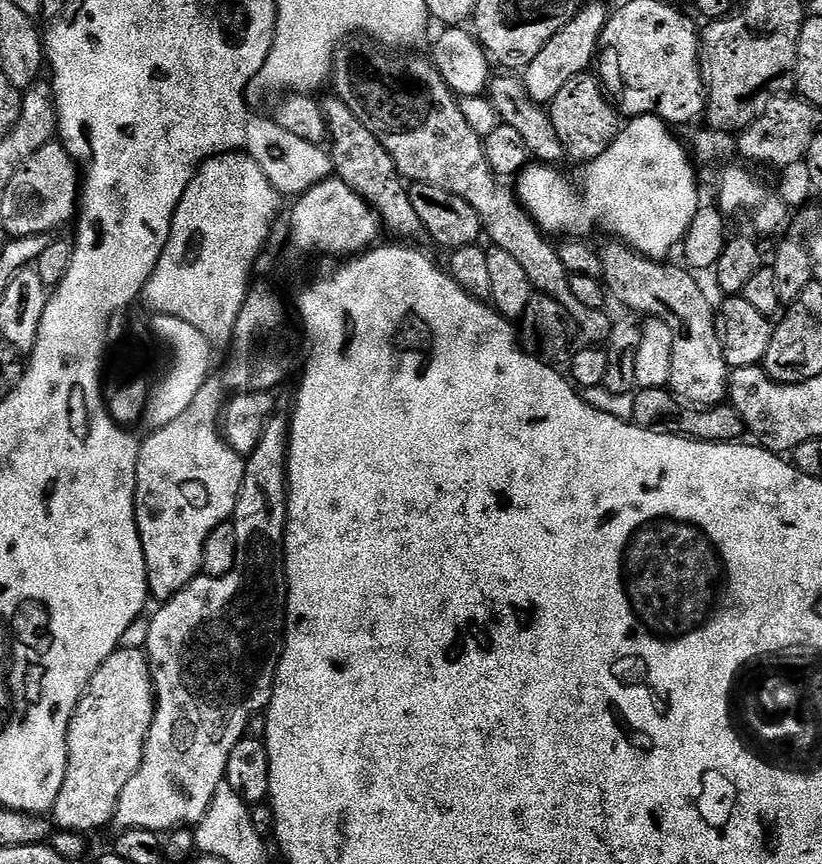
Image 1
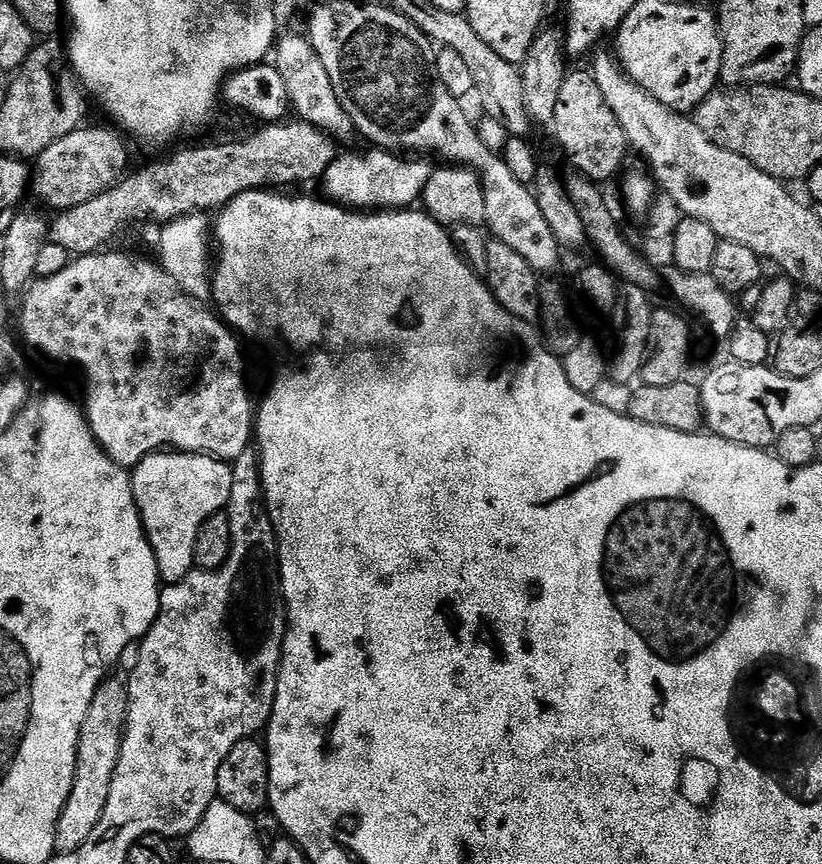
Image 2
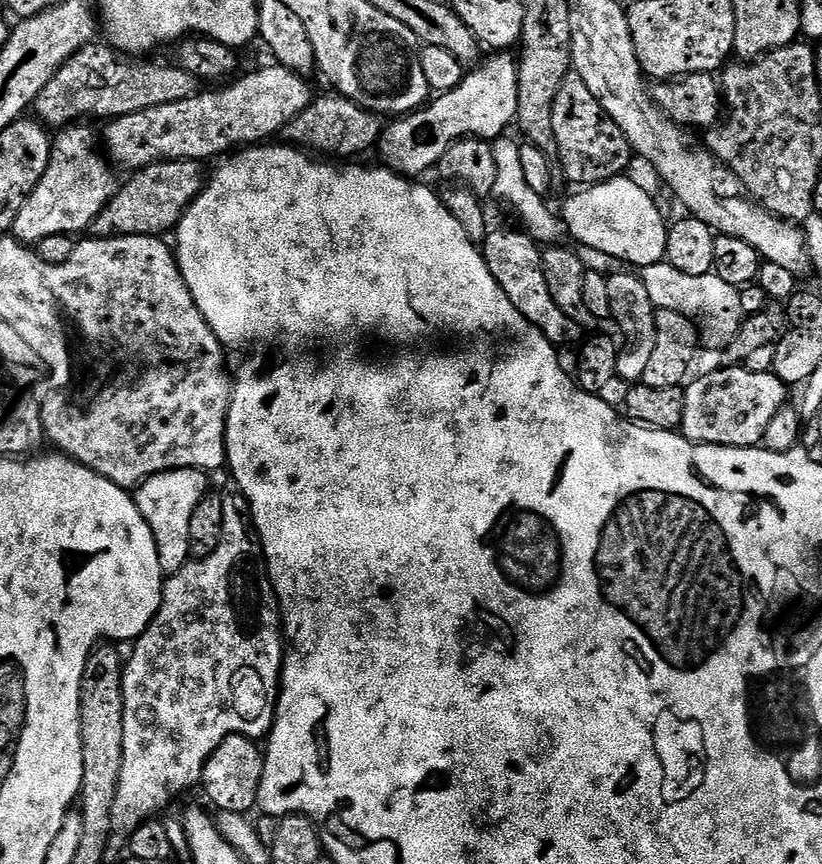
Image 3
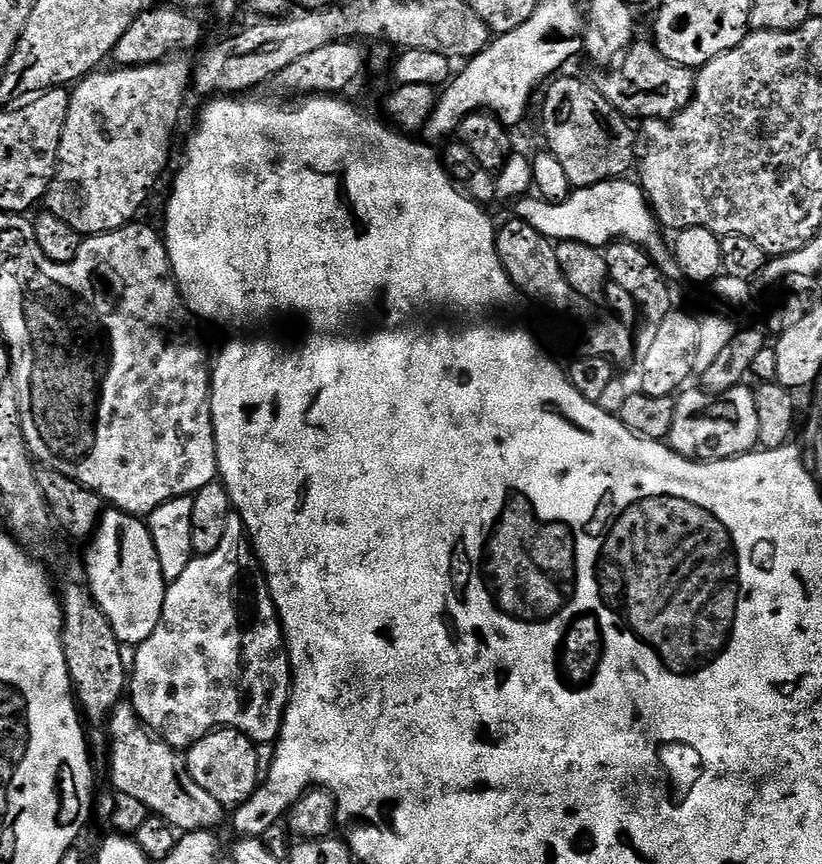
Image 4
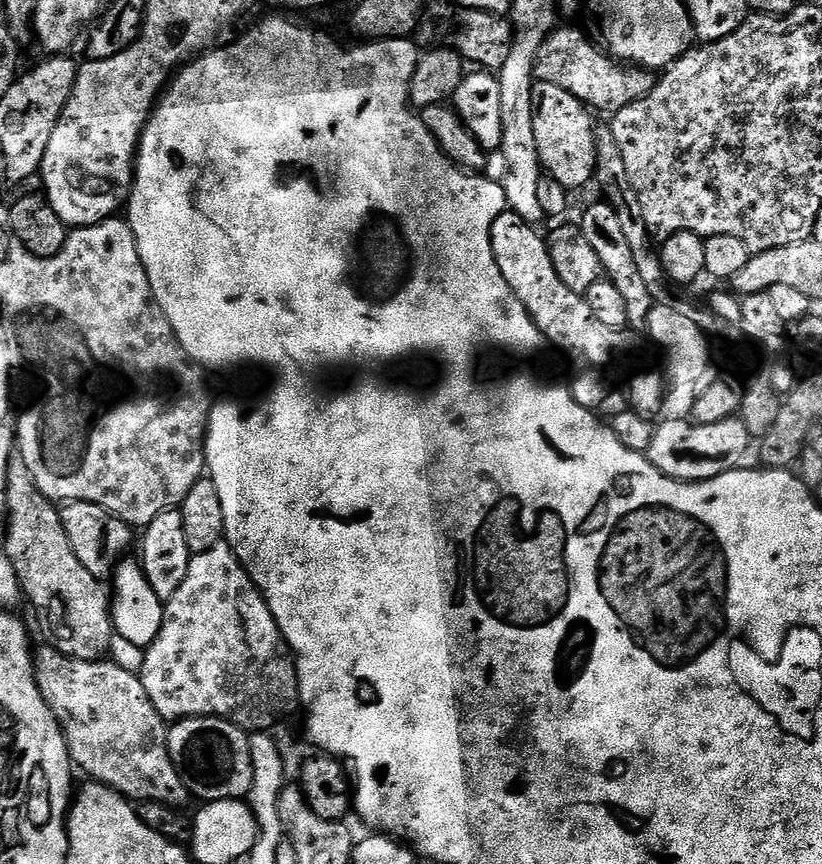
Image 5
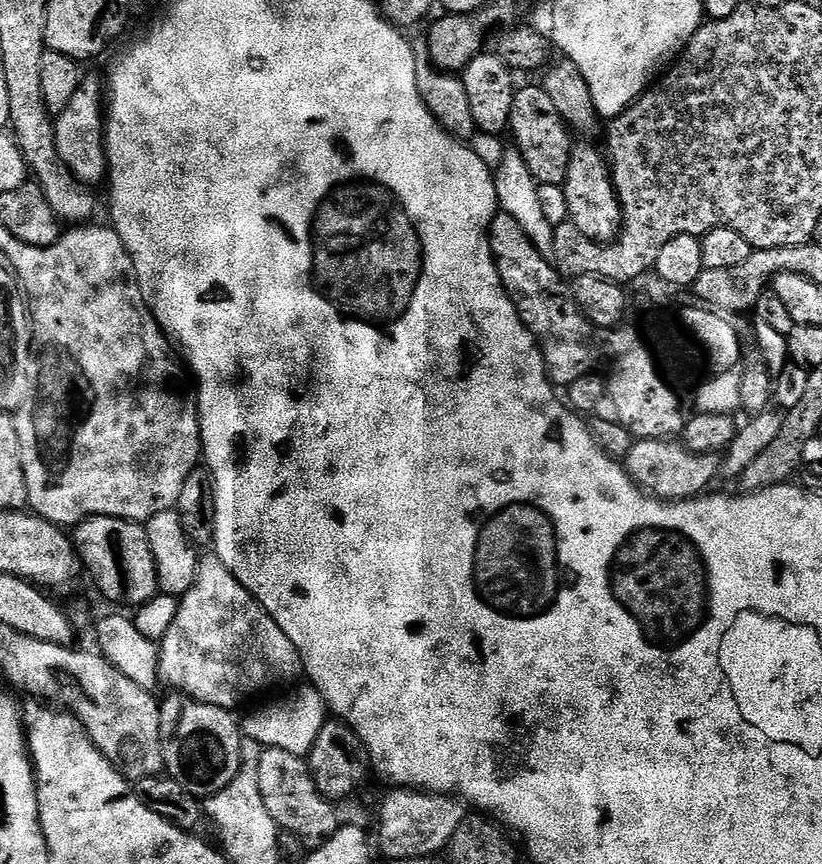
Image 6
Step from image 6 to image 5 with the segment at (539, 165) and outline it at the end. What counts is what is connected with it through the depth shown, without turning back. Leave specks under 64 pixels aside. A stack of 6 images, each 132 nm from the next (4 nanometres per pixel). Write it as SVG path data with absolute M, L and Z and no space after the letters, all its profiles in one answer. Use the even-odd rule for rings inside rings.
M550 82L532 86L534 102L534 142L538 146L540 167L564 188L575 190L593 183L596 175L597 125L592 125L593 113L574 94L566 94Z

